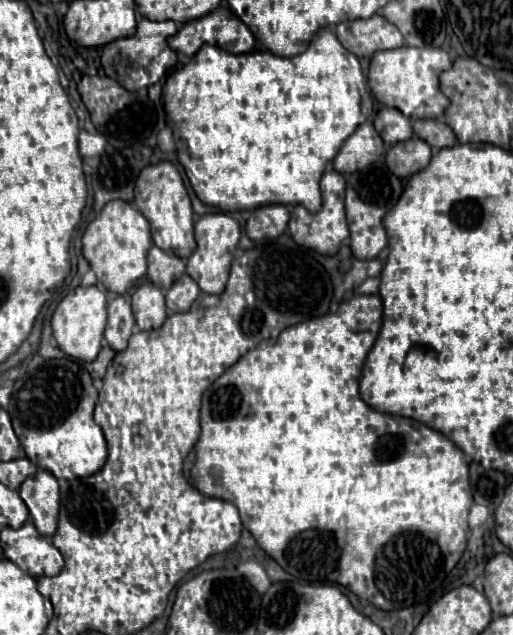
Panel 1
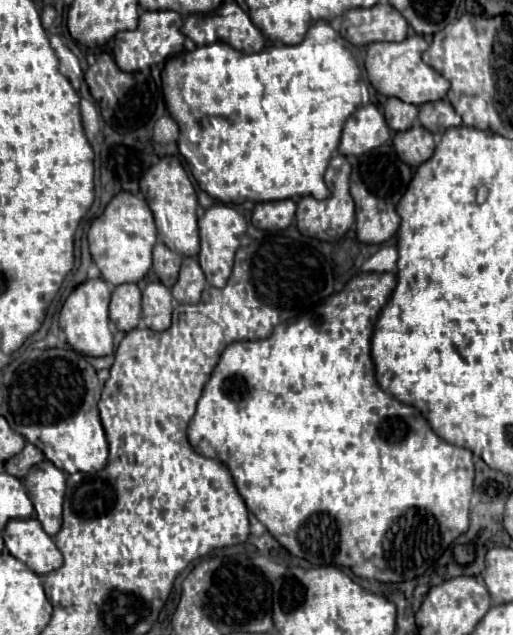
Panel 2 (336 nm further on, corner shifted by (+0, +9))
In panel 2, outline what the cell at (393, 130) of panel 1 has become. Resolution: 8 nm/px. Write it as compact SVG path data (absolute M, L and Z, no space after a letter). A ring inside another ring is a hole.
M390 97L384 105L384 117L390 129L394 131L404 131L410 129L418 117L418 107L408 105L396 97Z

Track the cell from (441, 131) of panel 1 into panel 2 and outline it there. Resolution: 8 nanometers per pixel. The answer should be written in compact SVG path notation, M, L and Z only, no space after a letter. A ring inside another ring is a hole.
M434 101L420 105L420 123L434 135L442 135L450 127L458 127L462 123L460 115L452 109L448 101Z

